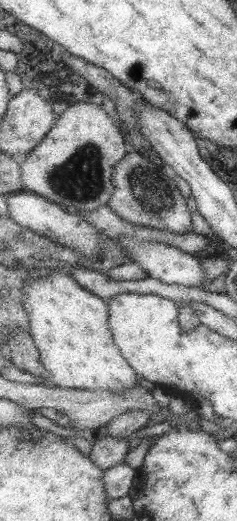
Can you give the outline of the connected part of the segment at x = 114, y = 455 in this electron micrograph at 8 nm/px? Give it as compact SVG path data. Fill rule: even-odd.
M106 436L93 443L91 456L95 463L107 471L119 465L126 464L127 455L131 451L131 440Z

